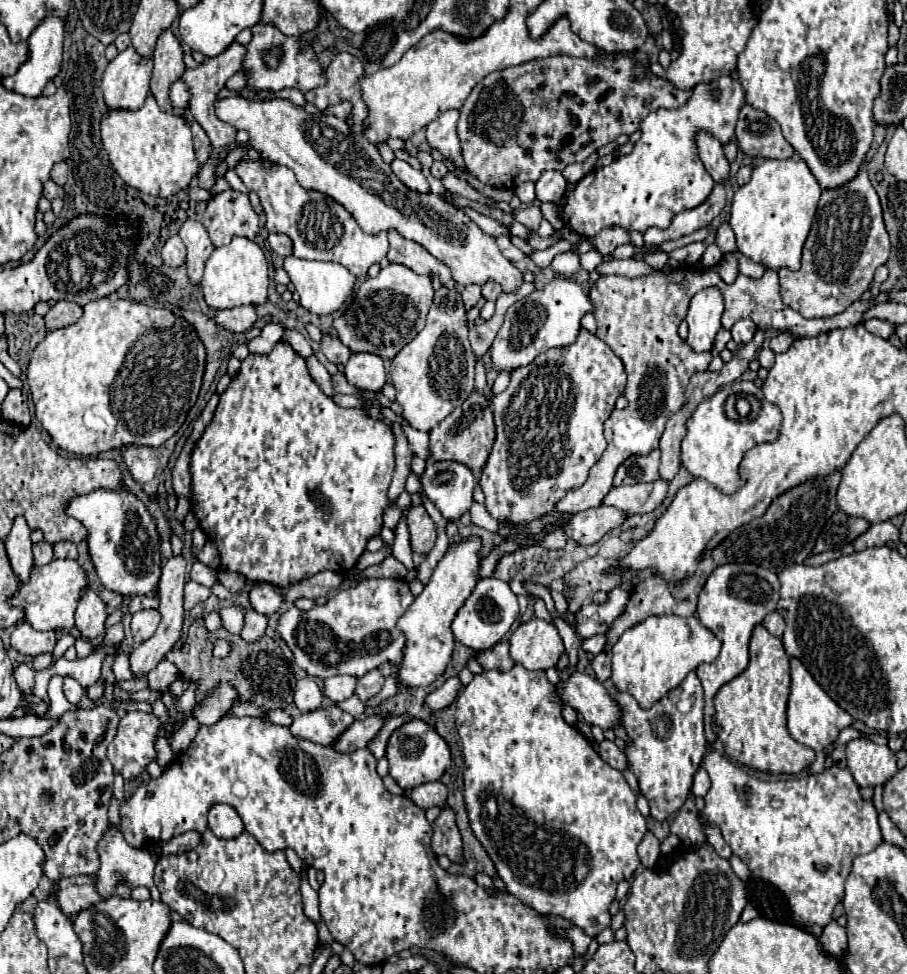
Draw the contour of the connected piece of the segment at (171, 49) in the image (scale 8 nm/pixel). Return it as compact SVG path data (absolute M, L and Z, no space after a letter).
M172 30L162 32L162 36L156 42L156 64L150 78L150 90L156 98L158 106L172 114L182 114L182 108L172 108L168 100L168 88L174 80L178 80L184 74L184 50L178 42L178 38L172 34Z

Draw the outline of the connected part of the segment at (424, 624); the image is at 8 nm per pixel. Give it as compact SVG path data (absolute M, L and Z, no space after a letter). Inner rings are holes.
M468 538L464 542L452 544L444 554L444 558L434 568L432 578L424 586L422 594L414 598L410 608L402 614L402 620L398 620L398 628L406 636L404 658L398 668L398 684L406 688L420 688L420 686L424 688L430 686L446 670L454 652L454 634L450 630L450 624L478 582L478 566L480 566L478 552L480 552L478 538Z

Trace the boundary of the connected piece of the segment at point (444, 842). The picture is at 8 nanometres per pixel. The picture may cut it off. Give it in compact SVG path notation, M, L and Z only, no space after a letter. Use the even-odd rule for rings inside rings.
M442 808L440 816L432 824L434 836L432 836L432 850L436 856L448 856L452 862L462 864L462 836L456 826L456 814L452 808Z

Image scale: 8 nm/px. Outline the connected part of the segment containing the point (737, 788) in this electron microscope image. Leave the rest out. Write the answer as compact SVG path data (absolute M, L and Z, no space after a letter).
M710 752L702 760L708 770L712 788L704 796L706 806L702 814L710 824L720 826L724 840L732 852L752 870L752 874L764 882L776 886L788 900L796 920L826 926L832 920L834 906L844 898L844 882L852 868L852 858L872 852L884 838L878 828L878 812L870 800L860 796L860 788L854 782L848 768L826 768L818 776L788 778L776 782L762 782L748 776L742 768L730 764L722 754Z

